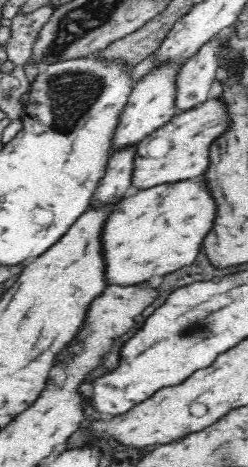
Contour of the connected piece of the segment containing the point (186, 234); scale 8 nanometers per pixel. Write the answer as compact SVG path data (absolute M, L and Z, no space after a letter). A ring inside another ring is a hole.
M202 178L149 187L143 191L131 192L131 195L133 197L127 197L115 205L115 209L106 215L101 228L101 255L105 263L107 285L129 287L141 284L151 277L158 281L165 275L193 263L200 252L199 243L211 229L215 219L216 205Z

